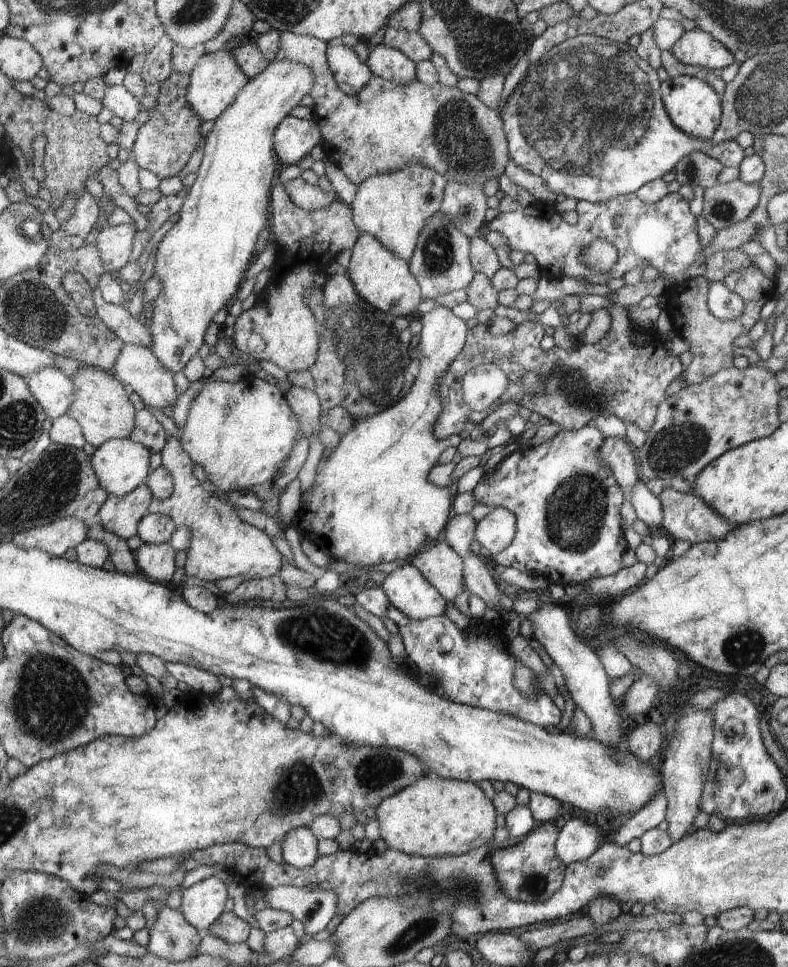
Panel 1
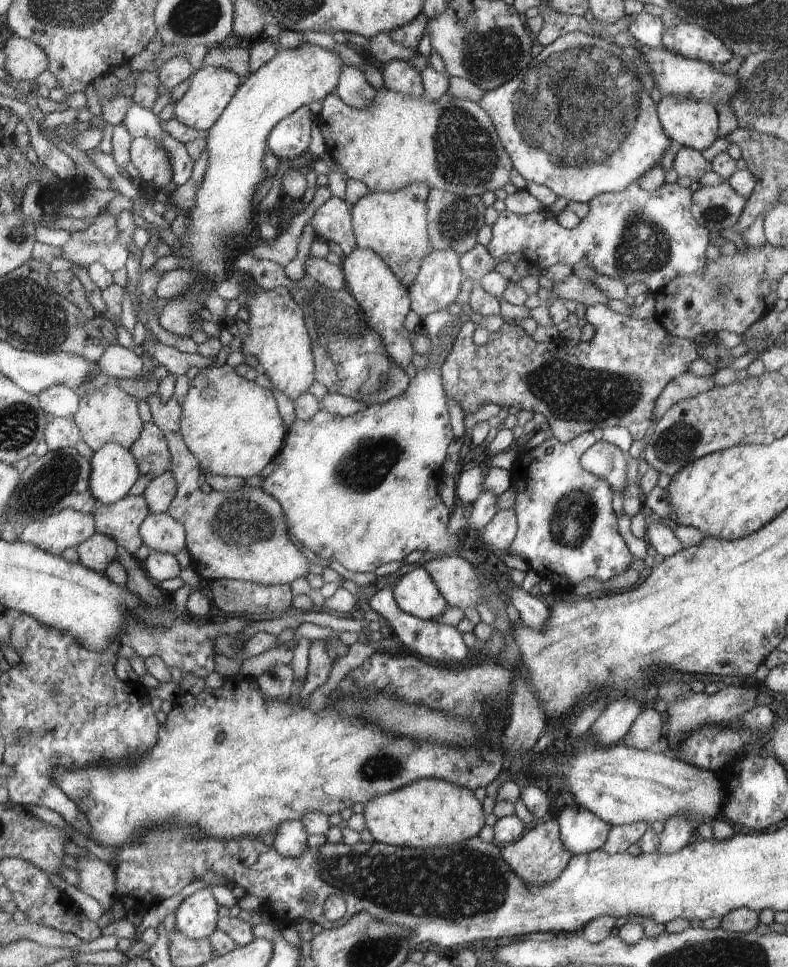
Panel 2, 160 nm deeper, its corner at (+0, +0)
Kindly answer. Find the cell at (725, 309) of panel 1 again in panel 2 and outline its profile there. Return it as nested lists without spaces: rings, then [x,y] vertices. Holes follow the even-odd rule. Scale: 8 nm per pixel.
[[[633,182],[623,191],[604,193],[592,198],[589,202],[588,216],[583,218],[574,229],[562,227],[549,208],[541,208],[524,216],[508,210],[499,212],[499,217],[492,225],[492,239],[487,246],[488,252],[497,260],[509,254],[523,257],[529,264],[541,271],[552,264],[572,266],[579,260],[586,259],[600,273],[613,279],[621,279],[624,284],[644,282],[650,292],[662,290],[676,277],[692,274],[705,269],[708,259],[706,247],[709,244],[710,231],[704,227],[693,214],[690,204],[694,204],[690,188],[665,182],[658,190],[647,191],[638,182]]]

